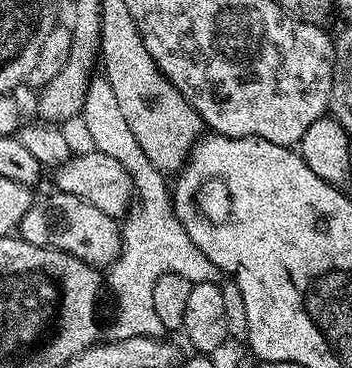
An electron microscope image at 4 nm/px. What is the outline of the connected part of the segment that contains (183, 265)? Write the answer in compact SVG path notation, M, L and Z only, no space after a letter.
M96 75L88 83L87 95L81 109L81 123L94 143L93 148L117 159L128 170L132 180L135 203L121 222L120 253L109 266L110 289L116 299L116 317L110 325L109 338L121 341L126 338L160 337L165 334L162 323L155 314L153 293L158 277L166 274L185 276L198 282L219 284L224 274L211 263L201 248L195 246L189 233L177 219L171 201L165 174L144 155L136 137L125 120L114 91L103 75Z

